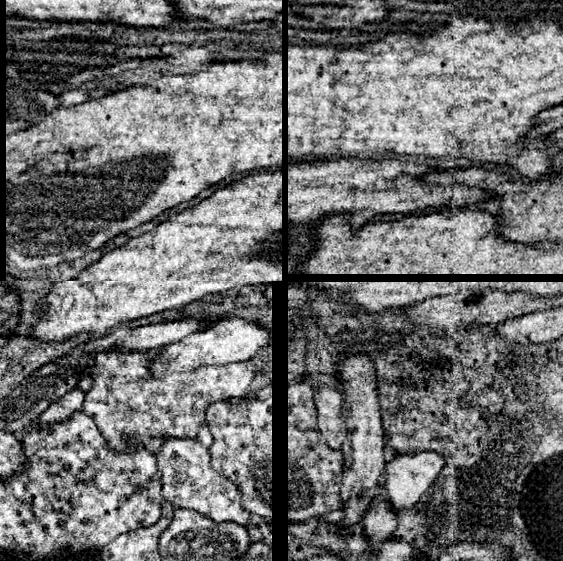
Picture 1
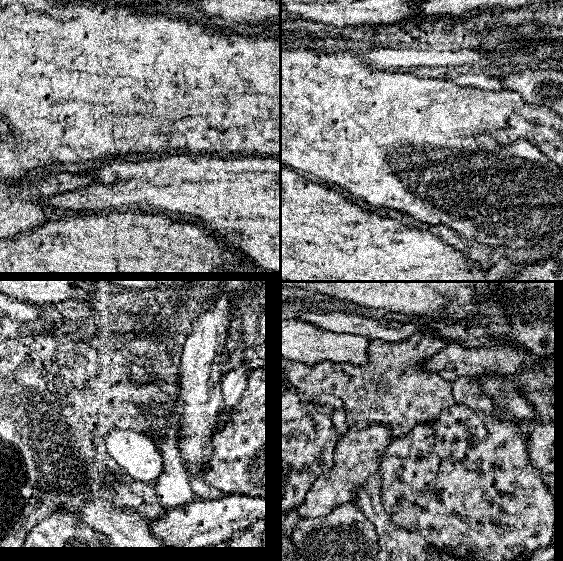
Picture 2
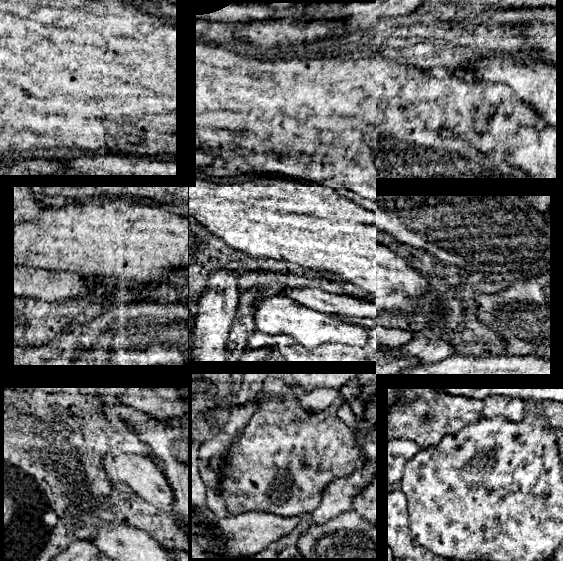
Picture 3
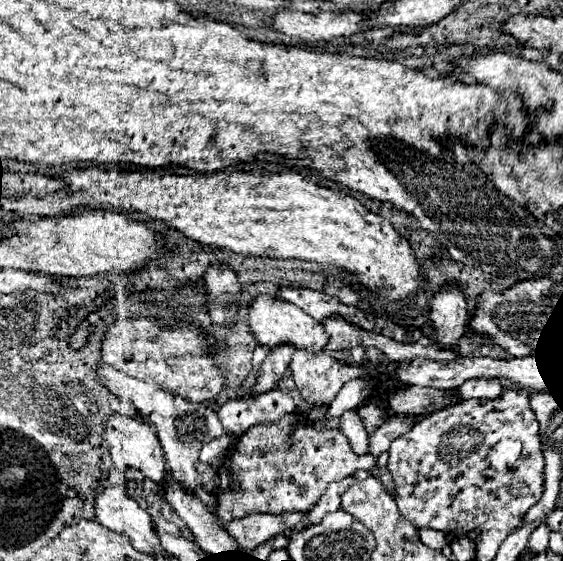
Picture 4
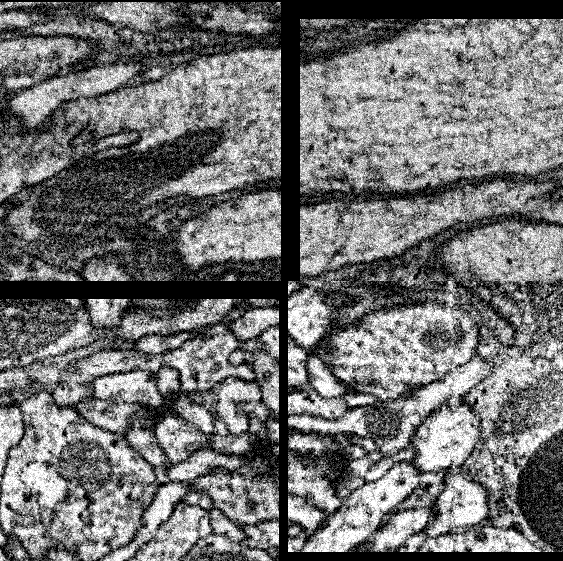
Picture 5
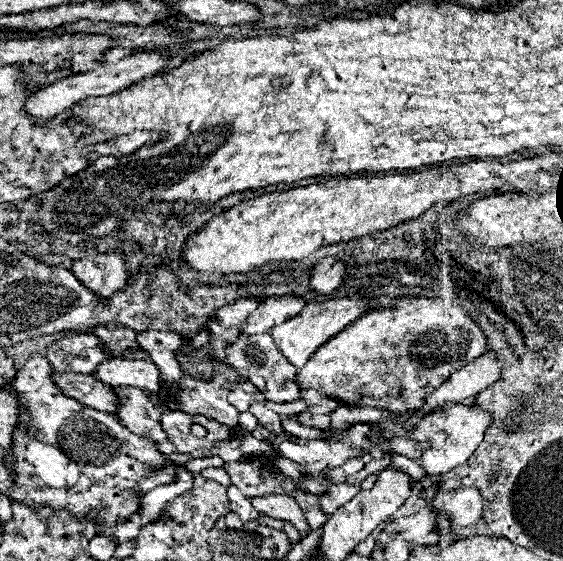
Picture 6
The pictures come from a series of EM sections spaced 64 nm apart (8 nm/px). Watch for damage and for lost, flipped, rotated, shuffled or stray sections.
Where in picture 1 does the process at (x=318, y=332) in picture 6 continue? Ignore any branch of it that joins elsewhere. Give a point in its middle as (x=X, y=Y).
(x=231, y=339)

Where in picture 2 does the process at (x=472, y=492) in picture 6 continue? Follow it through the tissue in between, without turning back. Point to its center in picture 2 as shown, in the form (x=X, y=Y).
(x=126, y=529)

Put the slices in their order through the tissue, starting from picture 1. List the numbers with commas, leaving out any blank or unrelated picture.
1, 2, 3, 4, 5, 6

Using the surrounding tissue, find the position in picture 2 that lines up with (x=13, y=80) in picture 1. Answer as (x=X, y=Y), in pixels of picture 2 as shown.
(x=561, y=65)

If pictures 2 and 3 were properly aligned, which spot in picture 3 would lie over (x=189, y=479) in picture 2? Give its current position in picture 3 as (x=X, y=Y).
(x=207, y=498)

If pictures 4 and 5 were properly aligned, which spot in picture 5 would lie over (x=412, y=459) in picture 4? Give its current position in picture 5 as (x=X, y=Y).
(x=135, y=482)

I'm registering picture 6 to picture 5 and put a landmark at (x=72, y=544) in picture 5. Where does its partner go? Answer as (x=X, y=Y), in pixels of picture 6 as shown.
(x=82, y=519)

